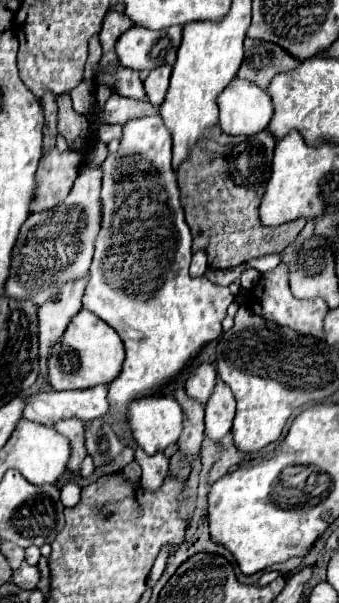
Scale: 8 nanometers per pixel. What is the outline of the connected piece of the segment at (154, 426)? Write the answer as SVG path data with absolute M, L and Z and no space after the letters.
M158 394L158 396L148 396L148 400L138 400L136 404L132 404L132 412L128 412L128 416L132 416L134 440L146 454L164 452L168 446L176 444L182 434L184 412L182 412L180 404L176 404L176 398L172 398L172 396Z

